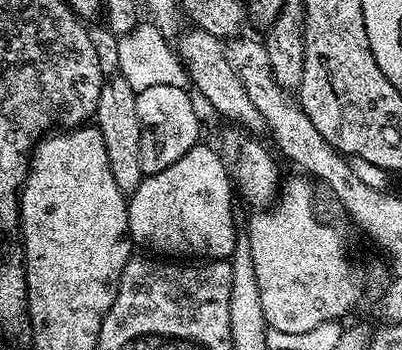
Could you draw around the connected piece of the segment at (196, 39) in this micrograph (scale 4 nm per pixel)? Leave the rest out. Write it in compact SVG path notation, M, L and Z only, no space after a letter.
M193 26L191 30L188 32L185 30L179 36L181 39L178 56L187 72L191 86L196 86L195 94L197 96L200 94L222 118L229 119L232 122L229 124L248 133L263 132L265 126L262 121L262 113L258 113L258 109L250 101L250 93L246 93L246 85L242 81L242 77L238 77L234 65L226 57L226 46L222 42L221 36L206 33L198 26Z

